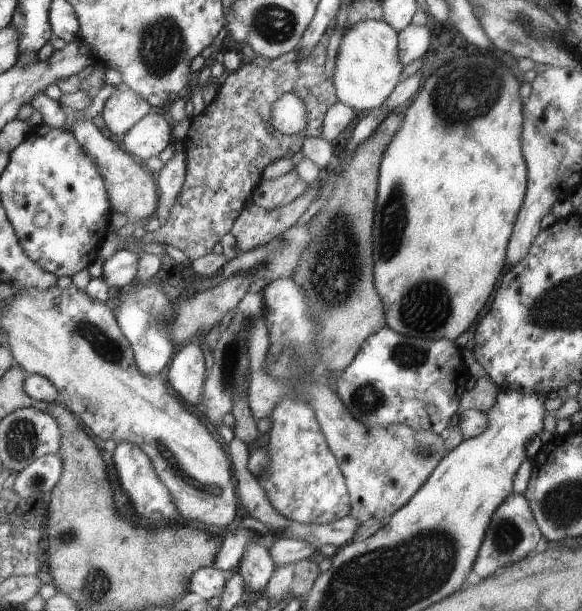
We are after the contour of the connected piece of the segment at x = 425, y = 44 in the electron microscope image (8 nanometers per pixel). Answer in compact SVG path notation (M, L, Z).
M409 24L399 32L399 54L401 63L406 66L423 57L429 49L429 42L434 32L429 25L416 26Z

